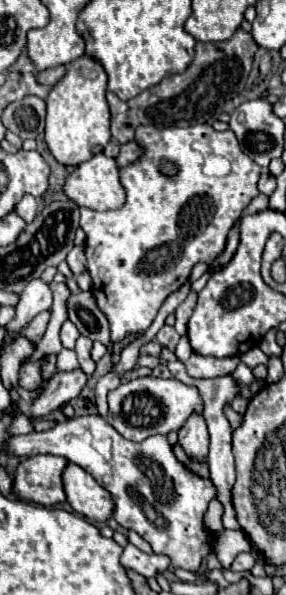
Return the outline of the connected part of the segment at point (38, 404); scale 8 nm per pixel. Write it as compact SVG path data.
M72 370L72 372L56 372L50 382L48 388L38 396L38 400L34 400L32 408L30 408L30 418L42 418L48 416L50 412L54 412L56 408L68 404L72 398L76 398L82 388L86 386L86 374L82 370Z

